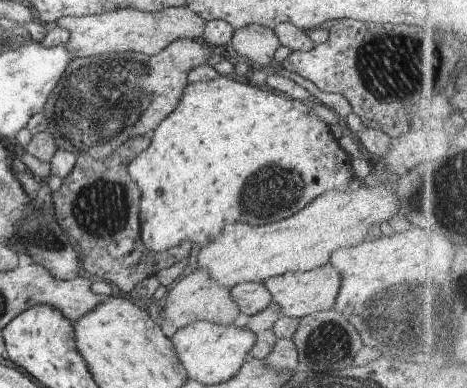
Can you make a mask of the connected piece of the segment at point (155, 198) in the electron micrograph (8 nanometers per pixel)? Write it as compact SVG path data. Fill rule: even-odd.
M219 75L210 81L188 83L183 90L183 96L181 96L177 108L170 112L169 116L155 128L149 144L137 156L133 157L127 166L131 178L137 183L140 190L141 240L149 251L162 253L173 248L173 246L177 246L177 244L181 244L183 240L189 241L192 245L198 244L200 246L213 242L213 240L217 240L225 226L233 223L245 222L251 226L253 224L259 226L259 224L271 224L271 222L283 220L283 218L299 212L301 208L305 208L323 192L347 191L350 181L356 177L355 170L351 166L352 160L353 158L339 145L337 137L332 134L332 128L321 121L310 104L275 94L275 91L264 85L239 82L231 75Z

